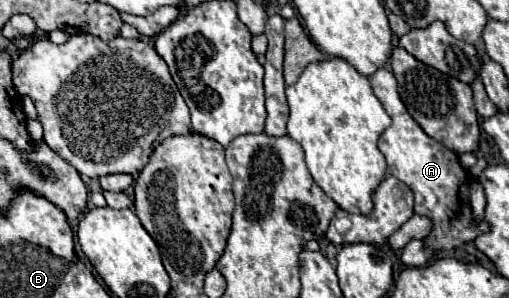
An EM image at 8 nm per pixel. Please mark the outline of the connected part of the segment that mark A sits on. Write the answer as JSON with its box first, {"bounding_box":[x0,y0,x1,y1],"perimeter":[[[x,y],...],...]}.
{"bounding_box":[369,68,489,250],"perimeter":[[[381,68],[369,76],[371,88],[387,114],[391,116],[391,126],[379,138],[379,150],[385,154],[387,174],[393,174],[401,182],[405,182],[415,194],[415,214],[423,214],[431,218],[433,228],[429,232],[429,246],[435,250],[451,250],[465,242],[473,242],[477,236],[489,232],[489,224],[485,220],[473,220],[473,208],[469,202],[471,188],[467,170],[461,166],[459,156],[445,148],[441,142],[429,138],[423,128],[411,118],[405,104],[399,98],[395,76]]]}

